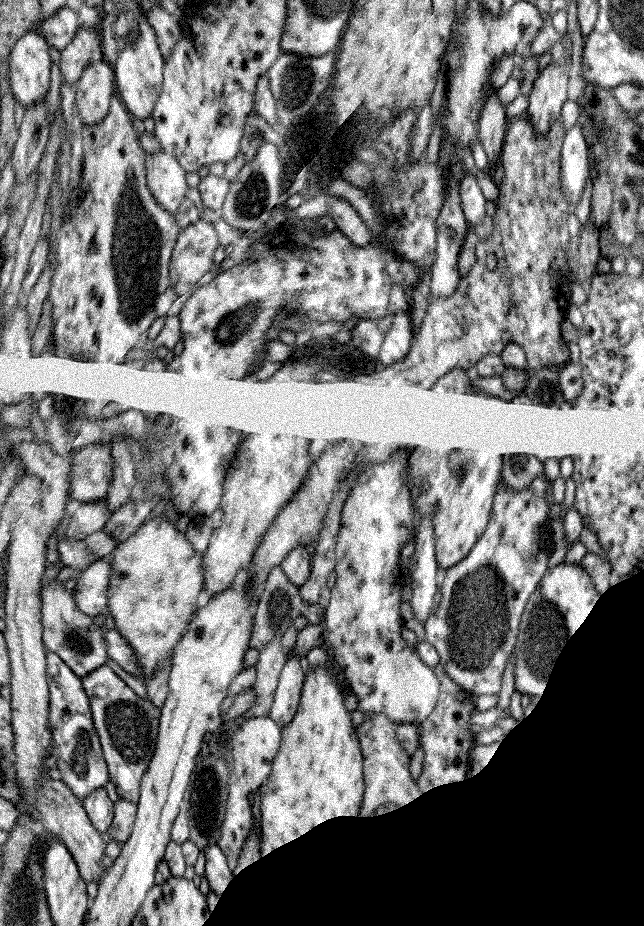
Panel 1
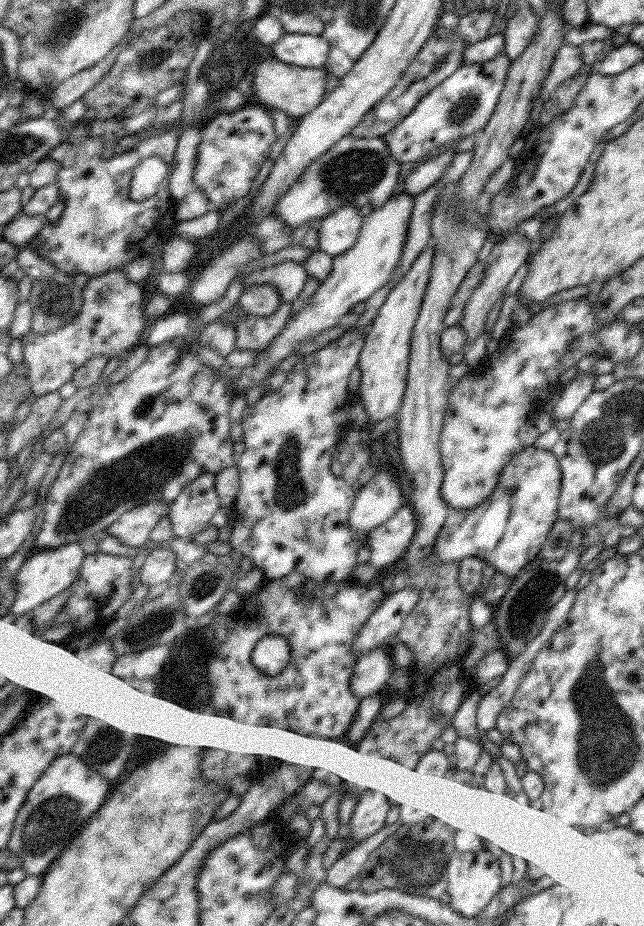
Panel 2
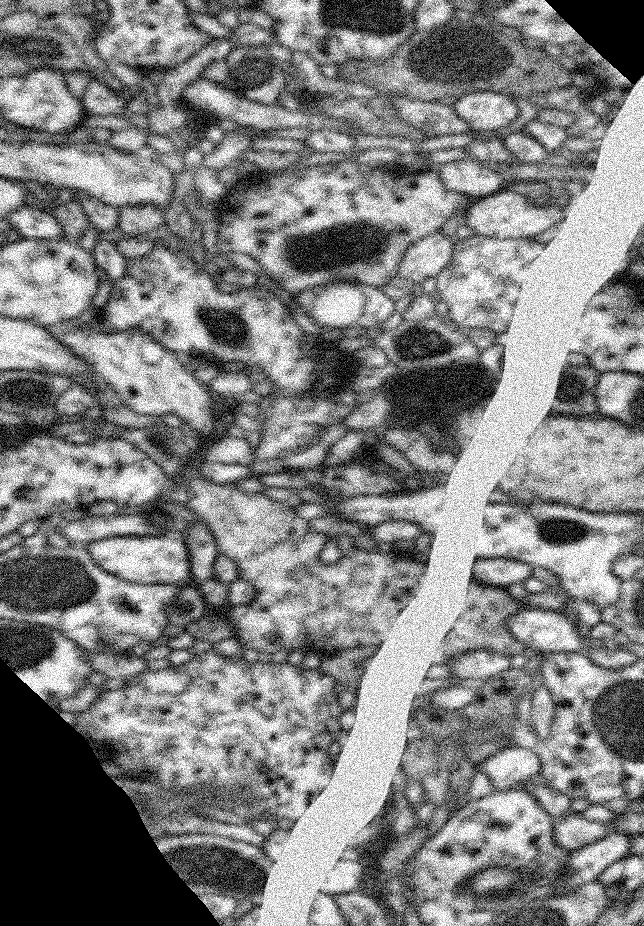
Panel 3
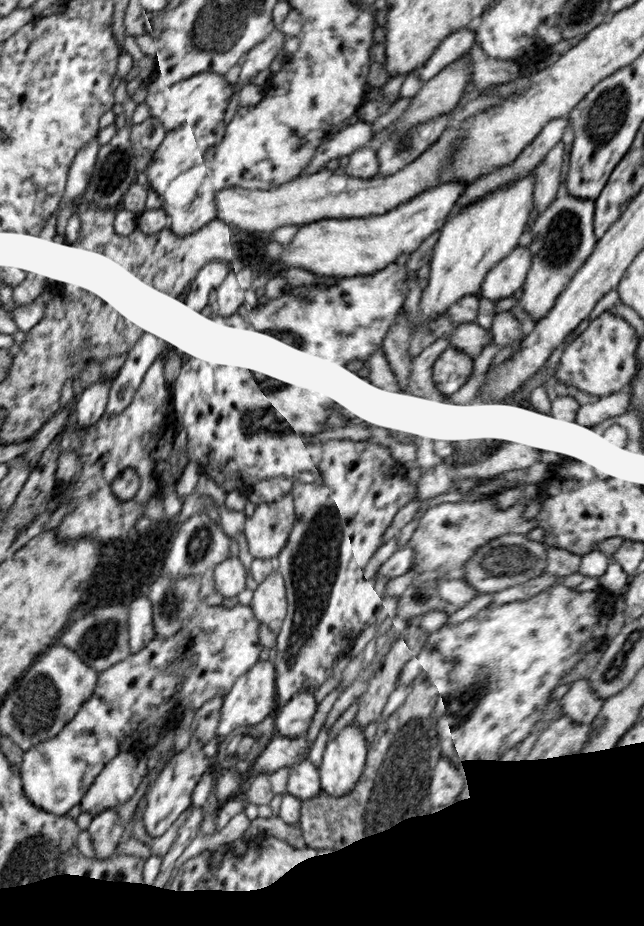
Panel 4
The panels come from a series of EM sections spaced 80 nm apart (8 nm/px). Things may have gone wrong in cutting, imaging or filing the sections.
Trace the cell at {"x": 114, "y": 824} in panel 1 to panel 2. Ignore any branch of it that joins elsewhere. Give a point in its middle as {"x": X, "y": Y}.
{"x": 520, "y": 31}

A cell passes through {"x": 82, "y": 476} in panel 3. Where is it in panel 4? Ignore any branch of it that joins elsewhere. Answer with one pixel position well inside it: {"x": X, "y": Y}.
{"x": 263, "y": 146}

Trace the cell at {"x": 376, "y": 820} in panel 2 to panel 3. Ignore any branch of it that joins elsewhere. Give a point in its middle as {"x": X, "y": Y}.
{"x": 542, "y": 631}

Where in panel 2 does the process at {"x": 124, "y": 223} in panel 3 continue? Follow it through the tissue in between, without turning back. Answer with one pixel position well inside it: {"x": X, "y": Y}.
{"x": 262, "y": 300}

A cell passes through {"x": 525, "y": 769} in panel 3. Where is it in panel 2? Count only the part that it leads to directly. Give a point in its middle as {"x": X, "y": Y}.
{"x": 471, "y": 880}

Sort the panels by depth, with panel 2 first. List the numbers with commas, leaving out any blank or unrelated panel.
2, 4, 1, 3

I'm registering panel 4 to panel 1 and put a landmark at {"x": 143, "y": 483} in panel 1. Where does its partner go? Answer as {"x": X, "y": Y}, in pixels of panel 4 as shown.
{"x": 427, "y": 328}

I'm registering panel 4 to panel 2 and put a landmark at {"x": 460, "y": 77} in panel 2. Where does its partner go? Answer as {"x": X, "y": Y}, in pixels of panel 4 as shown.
{"x": 640, "y": 111}

